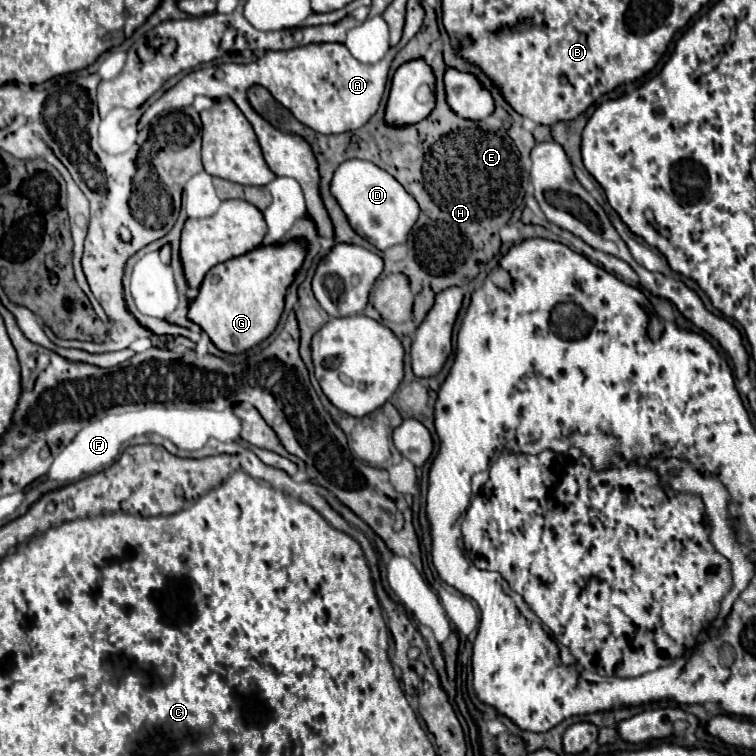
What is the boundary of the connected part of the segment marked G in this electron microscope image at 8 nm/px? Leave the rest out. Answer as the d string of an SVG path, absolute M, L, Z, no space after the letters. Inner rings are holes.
M292 240L282 246L258 246L244 256L214 266L206 274L198 296L190 302L188 320L198 324L212 344L226 354L242 354L254 348L274 332L284 310L286 288L302 266L304 254L306 242Z

